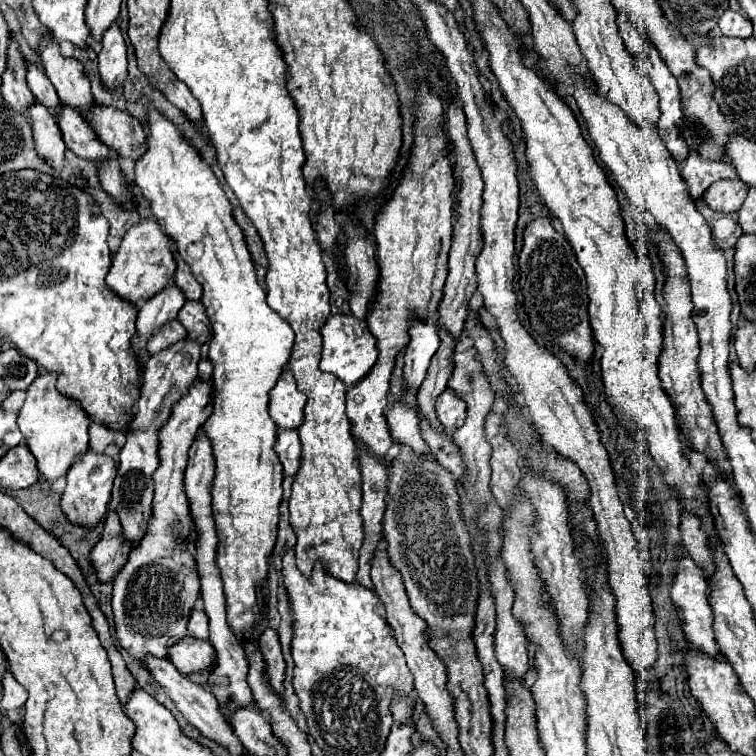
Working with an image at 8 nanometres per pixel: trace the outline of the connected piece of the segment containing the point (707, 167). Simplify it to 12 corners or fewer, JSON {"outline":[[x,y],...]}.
{"outline":[[689,150],[679,170],[693,198],[721,178],[739,178],[729,162]]}

